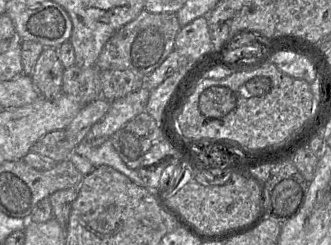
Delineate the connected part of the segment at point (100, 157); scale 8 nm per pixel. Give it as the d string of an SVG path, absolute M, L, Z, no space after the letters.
M106 138L100 146L92 146L91 139L83 140L74 150L87 158L94 167L108 165L126 175L139 186L146 187L146 182L136 169L129 168L117 153L111 138Z

